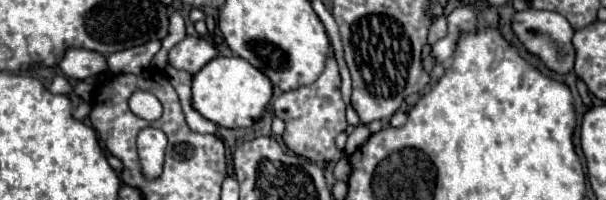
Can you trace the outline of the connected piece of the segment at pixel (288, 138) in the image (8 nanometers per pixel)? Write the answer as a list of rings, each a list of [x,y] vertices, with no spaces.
[[[329,47],[329,57],[325,63],[325,69],[315,83],[303,85],[295,91],[281,93],[275,99],[275,103],[273,103],[275,115],[285,121],[283,141],[293,153],[303,155],[303,157],[311,159],[313,163],[339,161],[341,157],[345,157],[345,153],[341,149],[337,149],[337,145],[335,145],[335,137],[341,131],[345,131],[345,127],[347,127],[345,103],[341,99],[339,87],[341,87],[341,75],[339,75],[339,67],[335,61],[335,51],[333,51],[333,47]]]

